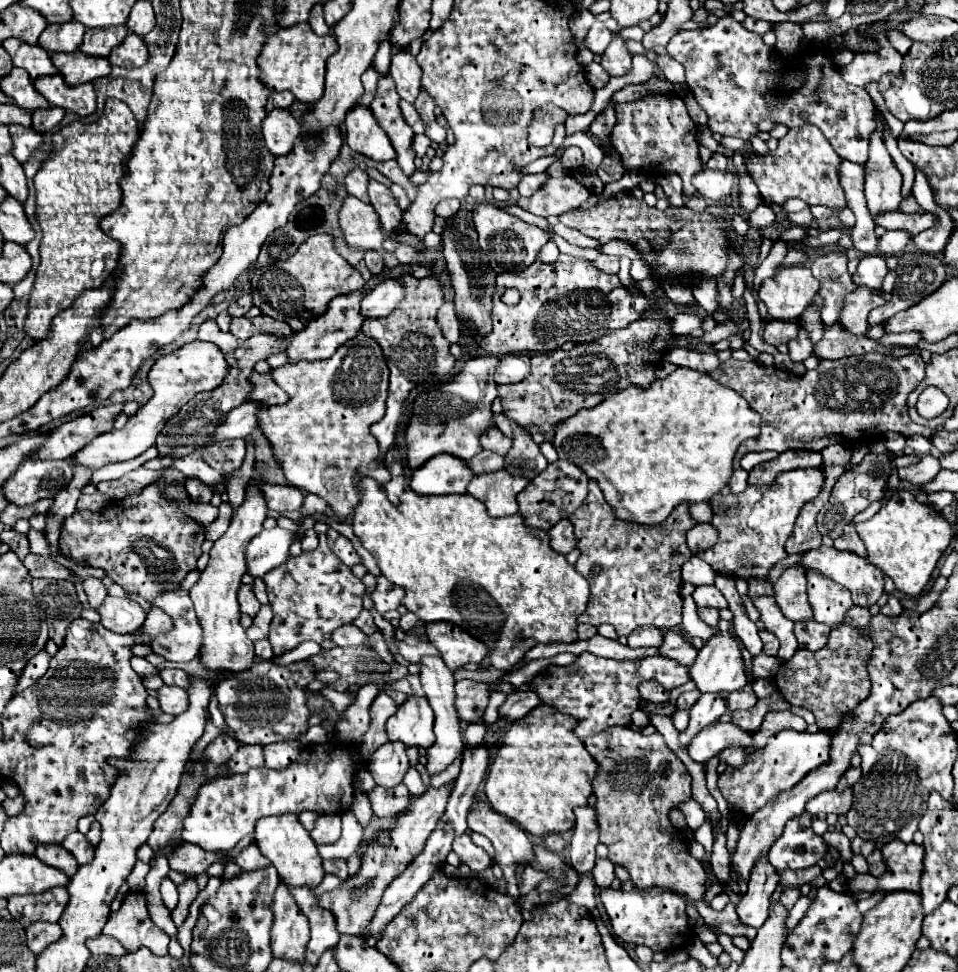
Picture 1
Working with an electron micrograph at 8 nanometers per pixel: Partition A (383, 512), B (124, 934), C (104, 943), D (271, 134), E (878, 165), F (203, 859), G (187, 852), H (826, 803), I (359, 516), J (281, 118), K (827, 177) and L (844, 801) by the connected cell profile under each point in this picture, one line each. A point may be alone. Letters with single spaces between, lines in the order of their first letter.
A I
B
C
D J
E
F G
H L
K

